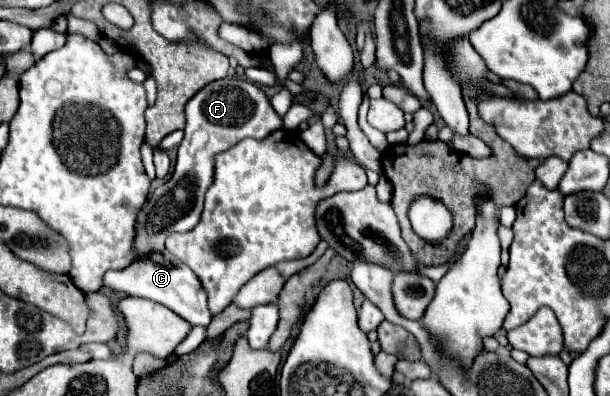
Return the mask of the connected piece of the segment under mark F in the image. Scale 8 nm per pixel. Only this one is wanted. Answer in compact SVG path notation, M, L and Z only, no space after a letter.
M234 78L214 80L196 92L186 104L186 128L184 140L178 146L176 170L164 186L158 186L148 204L138 214L136 224L136 252L138 258L148 256L154 250L164 248L164 240L170 232L188 232L200 222L204 194L214 180L214 156L236 146L244 138L266 138L274 130L280 130L282 118L274 112L268 96L252 82L238 82Z

